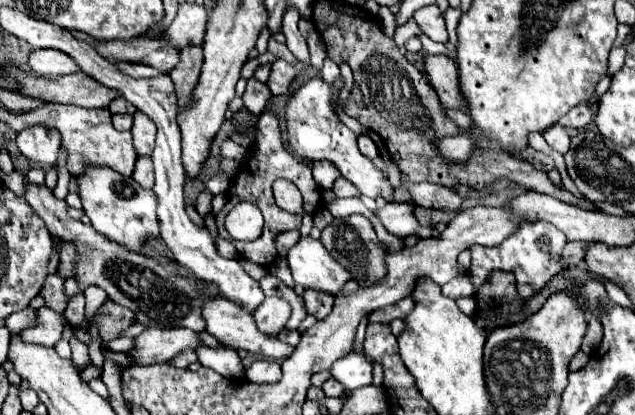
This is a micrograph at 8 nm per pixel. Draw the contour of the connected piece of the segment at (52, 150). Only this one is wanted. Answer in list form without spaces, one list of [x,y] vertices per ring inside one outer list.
[[[32,125],[22,129],[16,137],[16,143],[24,157],[36,161],[40,167],[54,167],[60,151],[60,133],[44,125]]]

